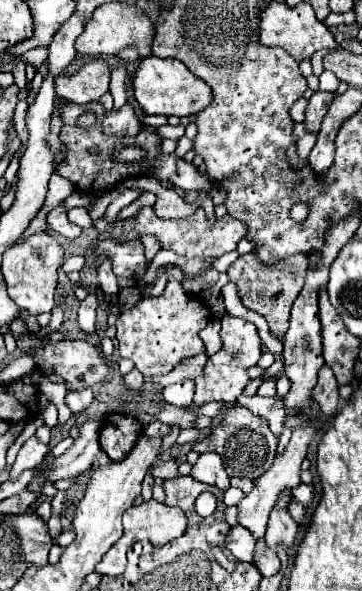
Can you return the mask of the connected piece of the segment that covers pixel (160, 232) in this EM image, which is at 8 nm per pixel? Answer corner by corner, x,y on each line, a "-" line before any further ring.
143,206
139,208
137,216
135,216
135,230
139,234
151,234
159,240
161,248
165,250
171,250
179,256
185,256
185,258
197,258
197,256
203,256
203,258
219,258
223,256
225,252
231,252
237,248
237,242
241,238
247,236
247,226
233,218
233,216
223,216
223,218
217,218
215,222
211,222
205,212
195,212
193,216
189,218
183,218
183,220
163,220
159,218
151,206

